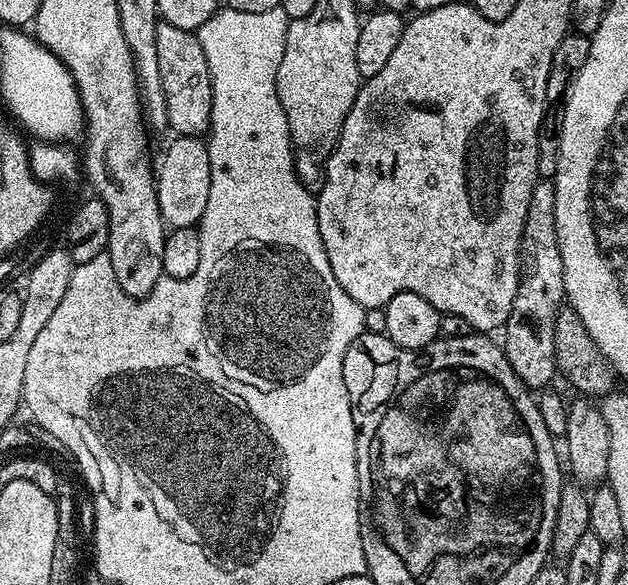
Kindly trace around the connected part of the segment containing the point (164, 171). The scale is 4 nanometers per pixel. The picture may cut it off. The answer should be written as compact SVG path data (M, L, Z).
M173 137L167 148L156 174L157 194L159 196L159 212L165 225L173 229L195 227L205 212L206 202L209 199L210 172L207 143L200 138Z

